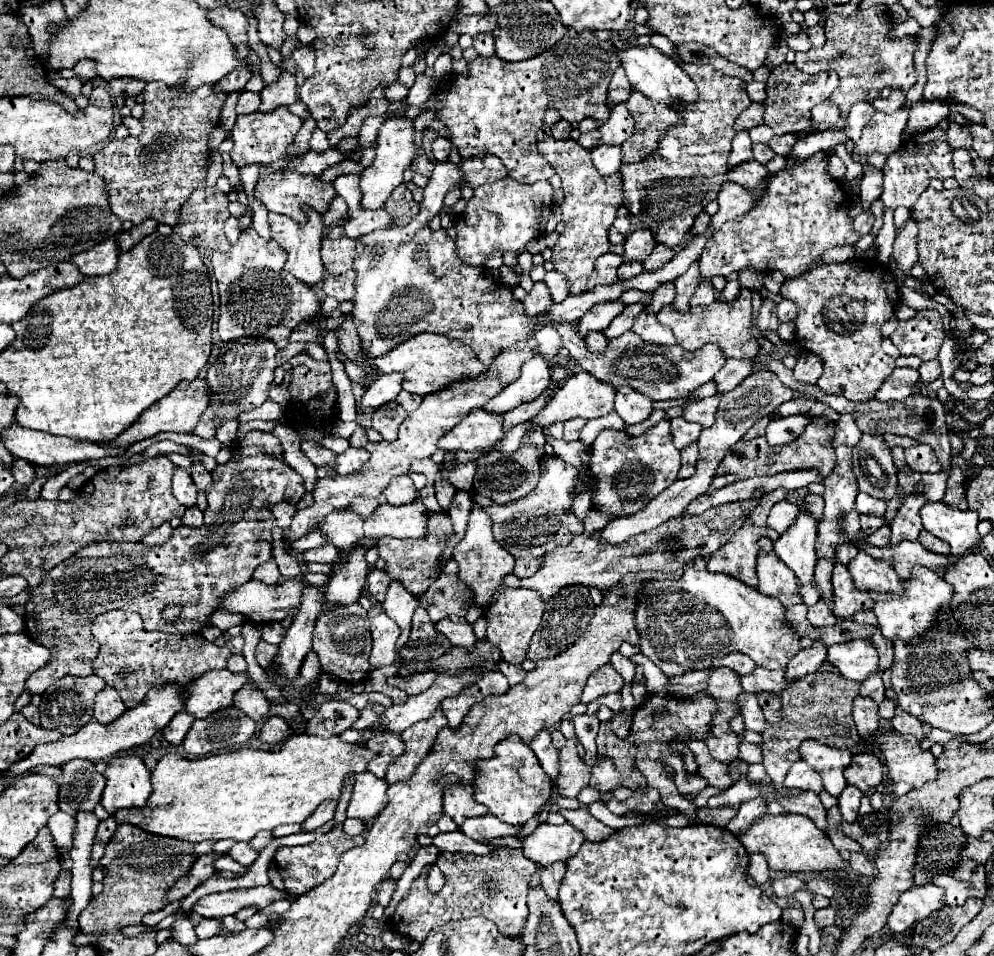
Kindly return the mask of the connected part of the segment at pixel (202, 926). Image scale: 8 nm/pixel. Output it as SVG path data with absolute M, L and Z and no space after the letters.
M201 918L201 922L195 926L197 938L213 938L221 932L223 932L223 920L205 920L205 918Z

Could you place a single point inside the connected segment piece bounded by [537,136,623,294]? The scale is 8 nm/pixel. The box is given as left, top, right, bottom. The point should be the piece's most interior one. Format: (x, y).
(591, 202)

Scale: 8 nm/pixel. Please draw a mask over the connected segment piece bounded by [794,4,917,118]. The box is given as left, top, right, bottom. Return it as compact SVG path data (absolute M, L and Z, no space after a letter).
M877 4L863 12L855 10L849 18L829 14L825 20L827 44L821 48L811 48L809 52L797 52L794 64L807 74L837 70L839 86L829 100L839 106L841 118L847 118L855 102L873 102L881 96L881 90L887 84L907 92L917 82L917 74L913 68L913 52L917 48L917 42L913 36L891 40L887 36L891 28L891 14L889 8L883 4Z

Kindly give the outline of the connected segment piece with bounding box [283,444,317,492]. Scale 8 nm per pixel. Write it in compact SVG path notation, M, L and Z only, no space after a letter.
M283 444L283 458L285 458L285 464L289 464L289 468L293 468L297 474L301 474L303 482L305 482L305 488L309 492L313 492L315 488L315 472L317 468L311 464L311 460L299 450L299 444L287 448L287 444Z

